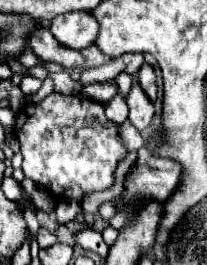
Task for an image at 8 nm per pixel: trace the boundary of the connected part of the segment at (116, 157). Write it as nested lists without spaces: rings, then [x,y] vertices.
[[[52,92],[38,104],[22,106],[22,110],[16,114],[16,138],[20,142],[20,152],[24,158],[24,176],[62,200],[82,200],[82,196],[88,192],[110,188],[114,184],[112,174],[116,170],[116,164],[126,154],[126,148],[118,138],[118,126],[104,118],[98,102],[92,102],[82,96],[64,96],[60,92]]]

